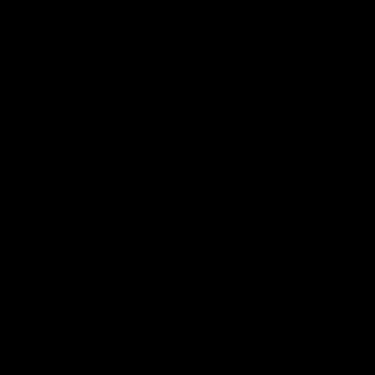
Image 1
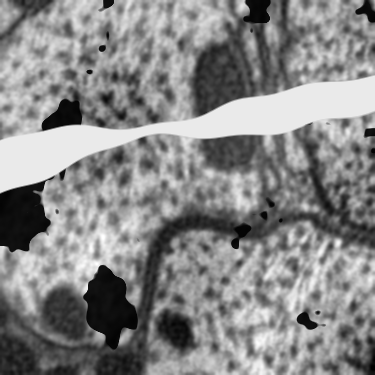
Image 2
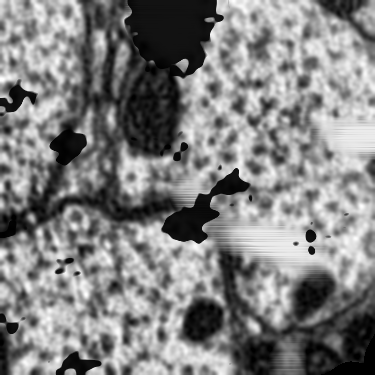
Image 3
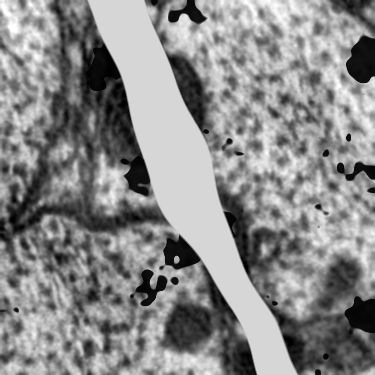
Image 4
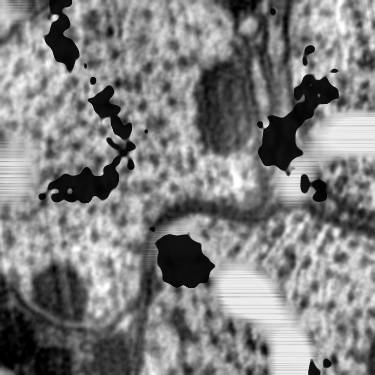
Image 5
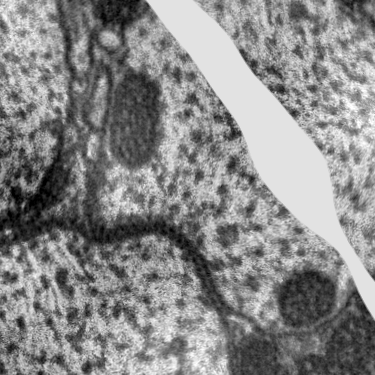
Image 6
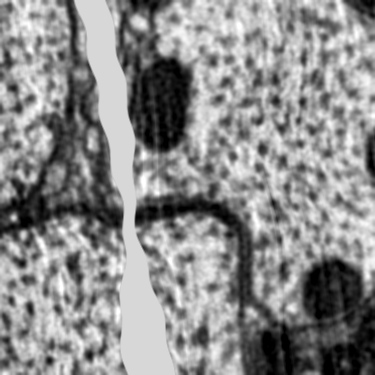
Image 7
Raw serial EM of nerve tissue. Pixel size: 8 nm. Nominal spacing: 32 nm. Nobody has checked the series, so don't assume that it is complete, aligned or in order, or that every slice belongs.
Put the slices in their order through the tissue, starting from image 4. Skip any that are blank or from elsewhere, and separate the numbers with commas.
4, 3, 2, 5, 6, 7

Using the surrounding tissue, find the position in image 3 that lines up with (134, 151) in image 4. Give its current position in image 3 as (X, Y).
(160, 141)

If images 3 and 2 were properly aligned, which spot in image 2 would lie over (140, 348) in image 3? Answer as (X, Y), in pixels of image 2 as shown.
(236, 358)

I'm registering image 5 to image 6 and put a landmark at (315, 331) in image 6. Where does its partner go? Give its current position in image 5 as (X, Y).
(50, 324)

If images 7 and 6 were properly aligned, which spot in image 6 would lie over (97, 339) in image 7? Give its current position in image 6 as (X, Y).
(95, 352)

